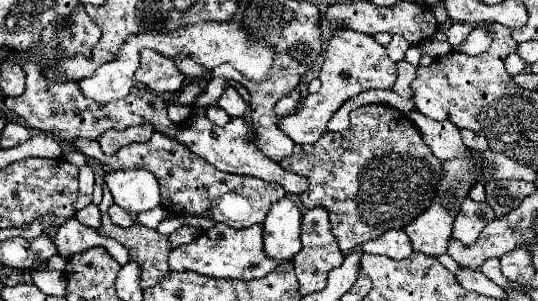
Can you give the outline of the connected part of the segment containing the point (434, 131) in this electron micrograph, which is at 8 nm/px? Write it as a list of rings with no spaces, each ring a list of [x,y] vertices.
[[[414,110],[408,112],[406,116],[418,128],[426,146],[432,150],[436,158],[440,156],[442,160],[450,160],[450,158],[454,160],[454,158],[470,156],[470,148],[462,144],[460,130],[452,122],[432,122],[428,116]]]

